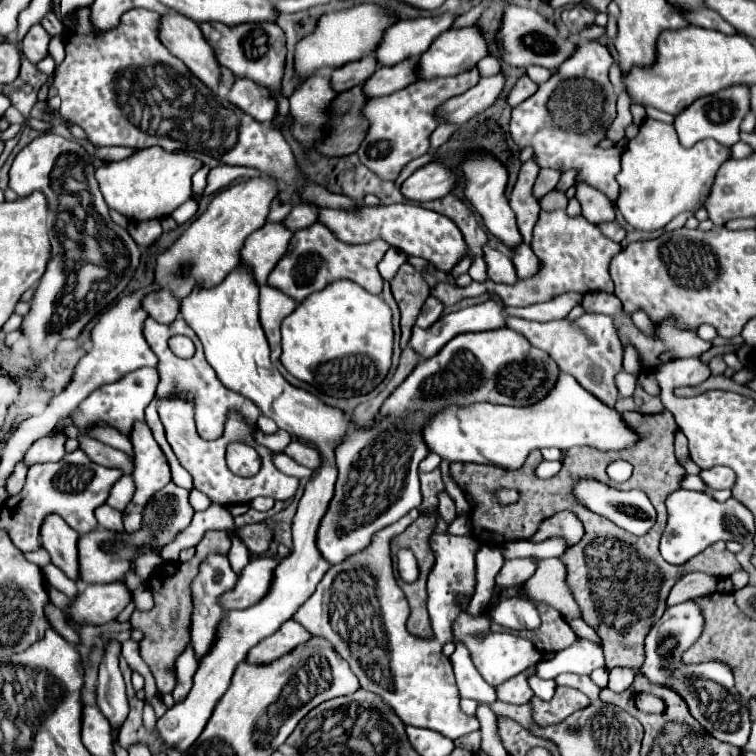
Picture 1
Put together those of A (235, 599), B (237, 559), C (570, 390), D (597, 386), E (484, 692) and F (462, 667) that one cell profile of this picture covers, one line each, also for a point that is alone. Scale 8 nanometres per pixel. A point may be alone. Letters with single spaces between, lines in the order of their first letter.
A
B
C
D
E F

